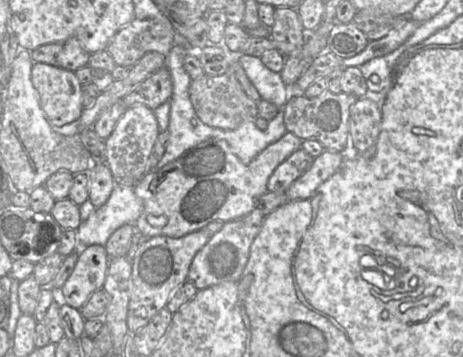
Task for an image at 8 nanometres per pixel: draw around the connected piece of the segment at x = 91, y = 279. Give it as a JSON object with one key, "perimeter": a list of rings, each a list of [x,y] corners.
{"perimeter":[[[101,245],[79,248],[76,265],[57,292],[61,301],[80,310],[95,291],[103,288],[110,258]]]}

